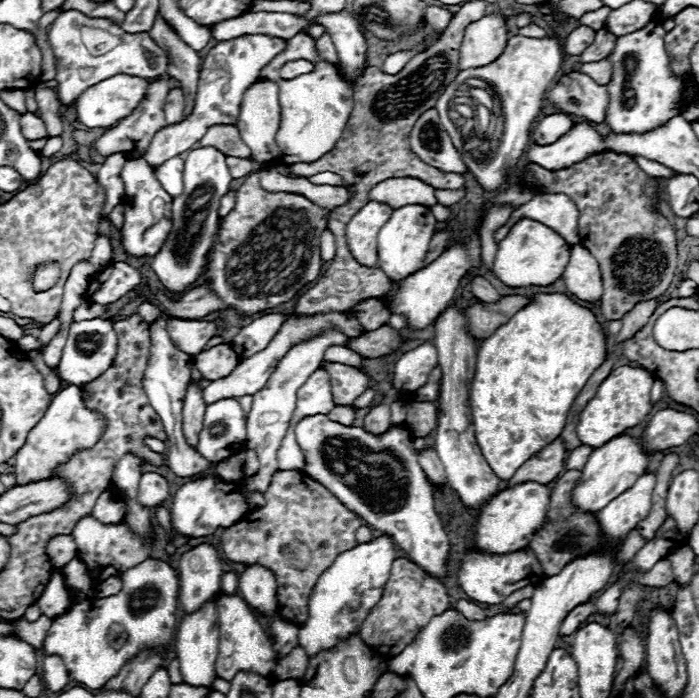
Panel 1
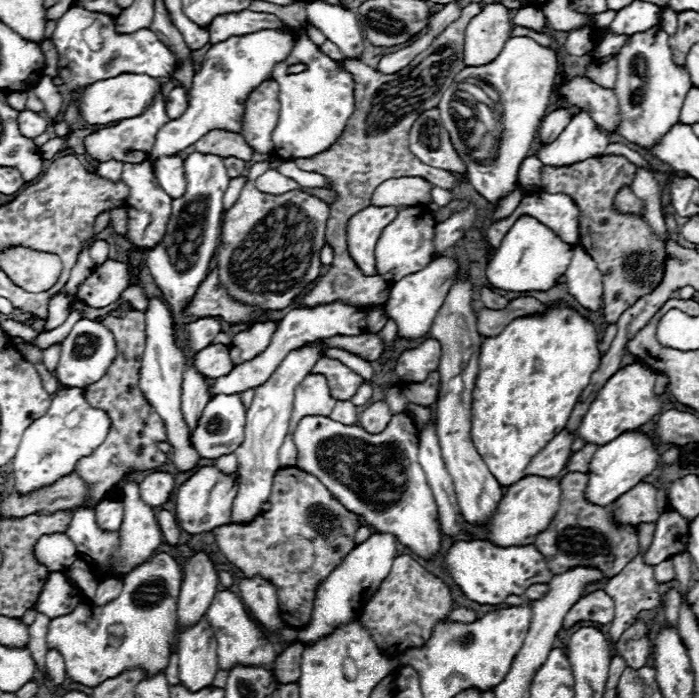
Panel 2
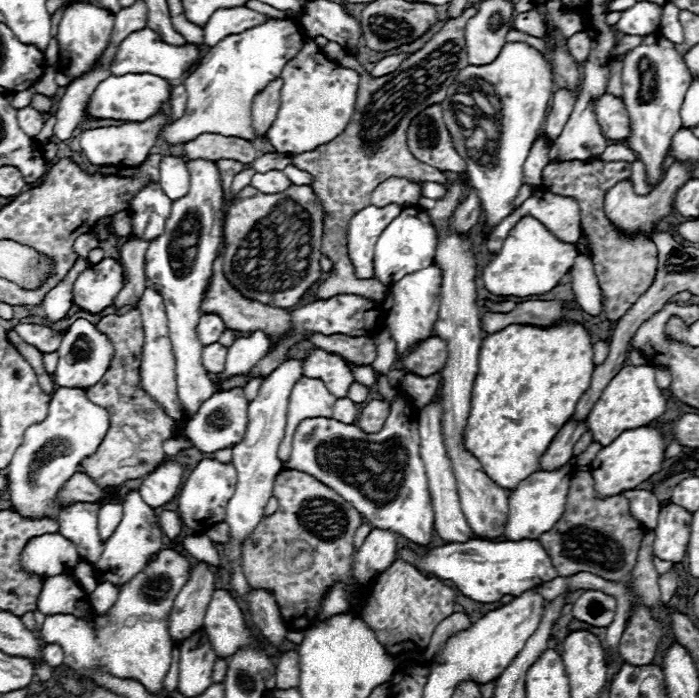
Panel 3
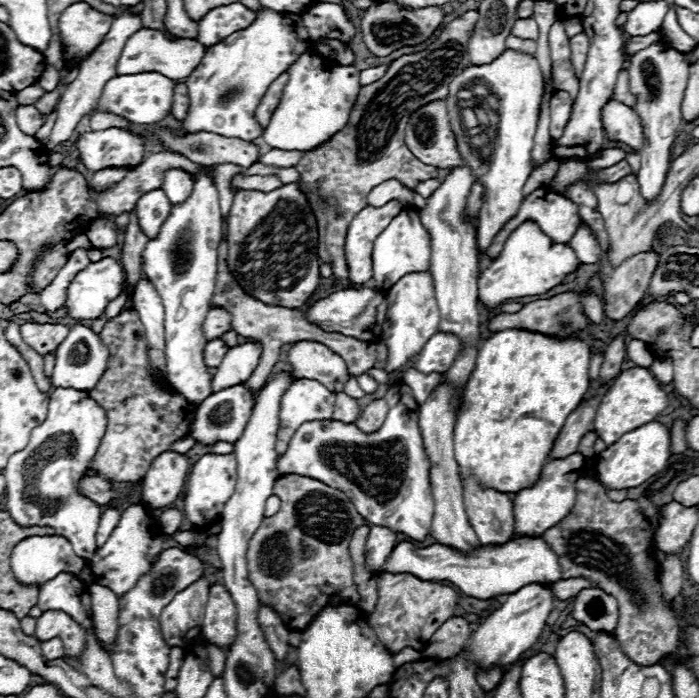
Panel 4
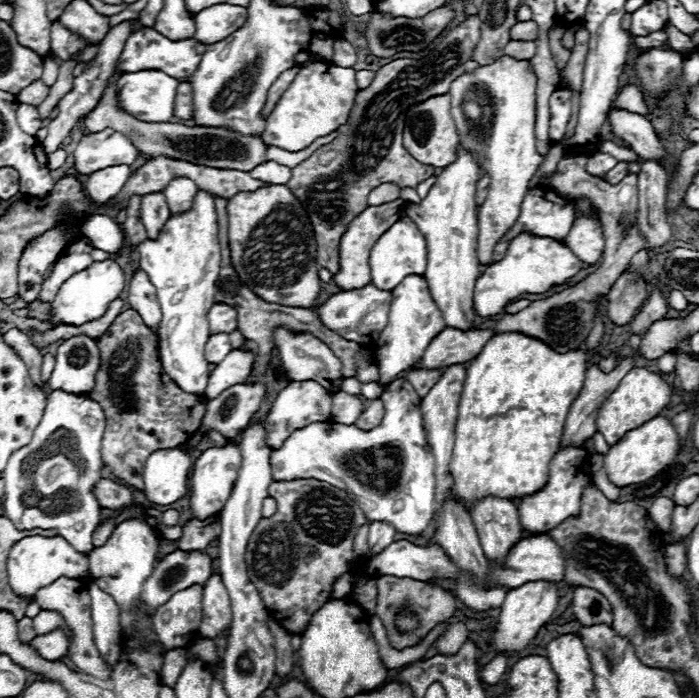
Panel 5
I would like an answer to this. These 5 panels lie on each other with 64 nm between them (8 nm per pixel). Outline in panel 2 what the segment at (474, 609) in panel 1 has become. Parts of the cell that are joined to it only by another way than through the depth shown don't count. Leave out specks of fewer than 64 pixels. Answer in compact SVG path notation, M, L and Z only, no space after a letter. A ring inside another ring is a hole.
M458 606L450 612L450 618L452 620L458 620L458 622L464 622L464 624L470 624L478 618L478 614L472 610L472 608L464 608L464 606Z

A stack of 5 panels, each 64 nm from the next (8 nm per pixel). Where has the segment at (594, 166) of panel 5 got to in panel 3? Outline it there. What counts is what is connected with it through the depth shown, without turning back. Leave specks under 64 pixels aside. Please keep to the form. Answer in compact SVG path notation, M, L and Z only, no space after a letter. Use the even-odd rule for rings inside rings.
M610 144L604 152L602 152L602 156L598 156L600 160L626 160L626 162L634 162L634 160L638 160L636 158L636 154L634 154L634 150L632 148L628 148L626 144Z

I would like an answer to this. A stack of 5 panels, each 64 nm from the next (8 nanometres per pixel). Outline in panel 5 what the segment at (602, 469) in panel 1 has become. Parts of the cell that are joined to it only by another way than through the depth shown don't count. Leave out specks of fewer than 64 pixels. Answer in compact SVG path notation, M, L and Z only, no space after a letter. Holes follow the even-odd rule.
M656 416L656 418L648 420L646 424L626 432L620 442L610 446L610 450L604 454L604 470L608 474L608 480L614 486L624 488L630 484L640 484L656 474L660 474L674 462L678 452L680 452L678 434L676 434L674 426L670 424L670 420Z

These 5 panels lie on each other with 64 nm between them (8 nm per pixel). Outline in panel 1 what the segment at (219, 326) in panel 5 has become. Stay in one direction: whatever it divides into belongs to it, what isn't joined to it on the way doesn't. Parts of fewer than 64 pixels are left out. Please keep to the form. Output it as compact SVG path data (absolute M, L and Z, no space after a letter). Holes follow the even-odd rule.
M168 318L166 330L170 334L170 340L174 346L190 356L198 354L210 338L216 336L216 324L214 322L202 322L202 320L180 320L180 318Z

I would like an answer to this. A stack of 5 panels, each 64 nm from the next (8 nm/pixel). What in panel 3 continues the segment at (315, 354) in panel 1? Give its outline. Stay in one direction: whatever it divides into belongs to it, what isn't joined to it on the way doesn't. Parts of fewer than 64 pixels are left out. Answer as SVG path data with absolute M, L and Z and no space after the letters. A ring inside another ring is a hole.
M290 358L286 362L282 362L262 384L258 390L258 396L250 402L248 406L248 426L246 426L246 434L242 438L242 442L238 442L232 448L232 462L234 468L238 472L238 488L234 492L234 496L230 498L228 506L226 506L226 524L232 530L232 544L228 550L224 550L224 556L228 558L232 572L230 572L230 584L236 592L236 596L244 598L248 592L248 582L238 566L238 548L240 542L254 530L254 526L258 524L258 520L262 520L264 516L264 506L272 496L272 488L274 488L274 478L276 474L282 470L282 462L278 458L278 446L284 438L284 428L286 428L286 414L288 414L288 402L290 402L290 394L294 384L304 376L302 374L302 366L304 360L302 358Z

